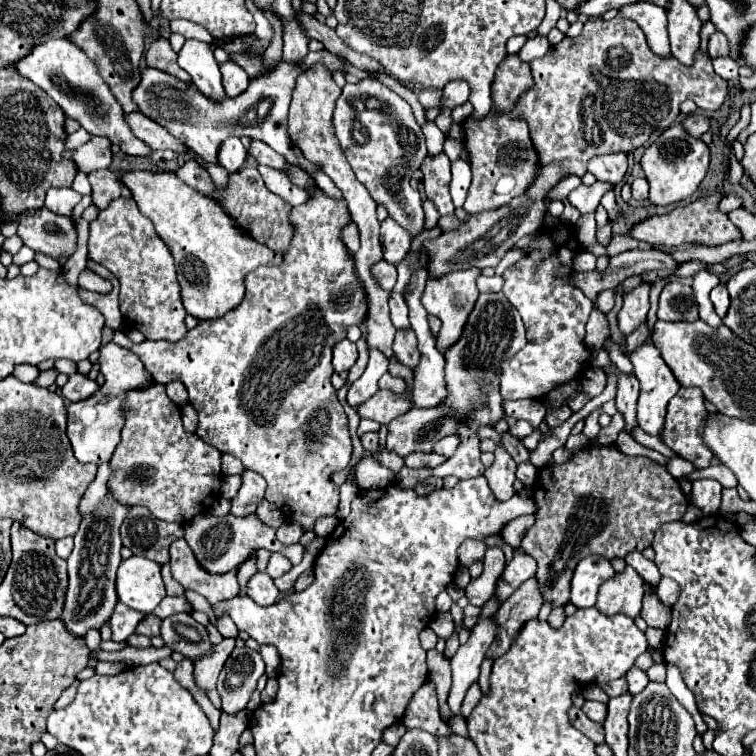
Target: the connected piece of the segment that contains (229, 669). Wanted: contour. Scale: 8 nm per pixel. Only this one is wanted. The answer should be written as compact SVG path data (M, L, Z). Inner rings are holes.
M247 646L235 648L219 674L217 692L221 694L223 712L235 714L243 710L257 688L257 680L265 674L265 662L257 650Z

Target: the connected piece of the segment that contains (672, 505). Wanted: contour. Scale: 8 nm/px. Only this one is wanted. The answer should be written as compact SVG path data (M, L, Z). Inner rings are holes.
M589 442L585 448L571 454L563 464L547 464L539 470L533 488L535 502L535 524L525 534L521 546L523 550L537 560L537 578L539 588L545 600L551 600L553 606L563 606L569 602L569 580L573 578L573 568L591 554L603 554L613 560L615 556L625 556L627 552L641 552L651 546L653 532L661 524L681 520L689 508L689 498L681 490L679 482L667 472L665 466L649 460L645 456L625 456L615 446Z

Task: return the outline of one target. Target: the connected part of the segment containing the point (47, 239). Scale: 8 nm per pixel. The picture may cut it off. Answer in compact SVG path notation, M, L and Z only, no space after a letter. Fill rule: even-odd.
M41 208L31 218L21 218L15 214L13 220L19 220L17 234L23 238L25 246L33 248L35 252L55 260L69 260L77 252L77 230L73 218Z

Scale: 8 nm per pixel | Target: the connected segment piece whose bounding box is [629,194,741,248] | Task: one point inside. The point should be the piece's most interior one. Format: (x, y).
(701, 222)

